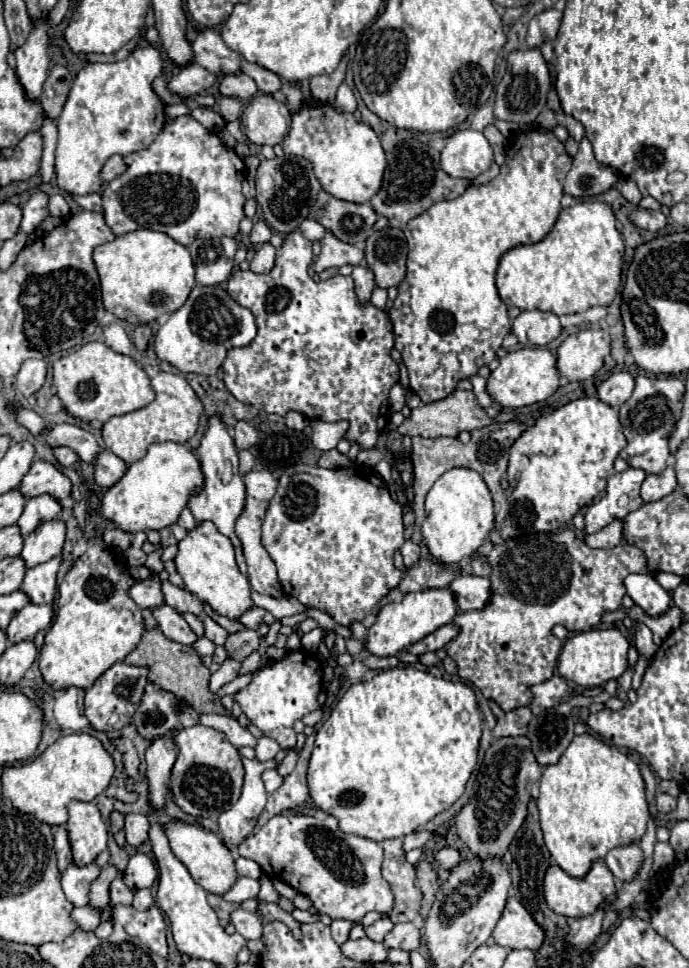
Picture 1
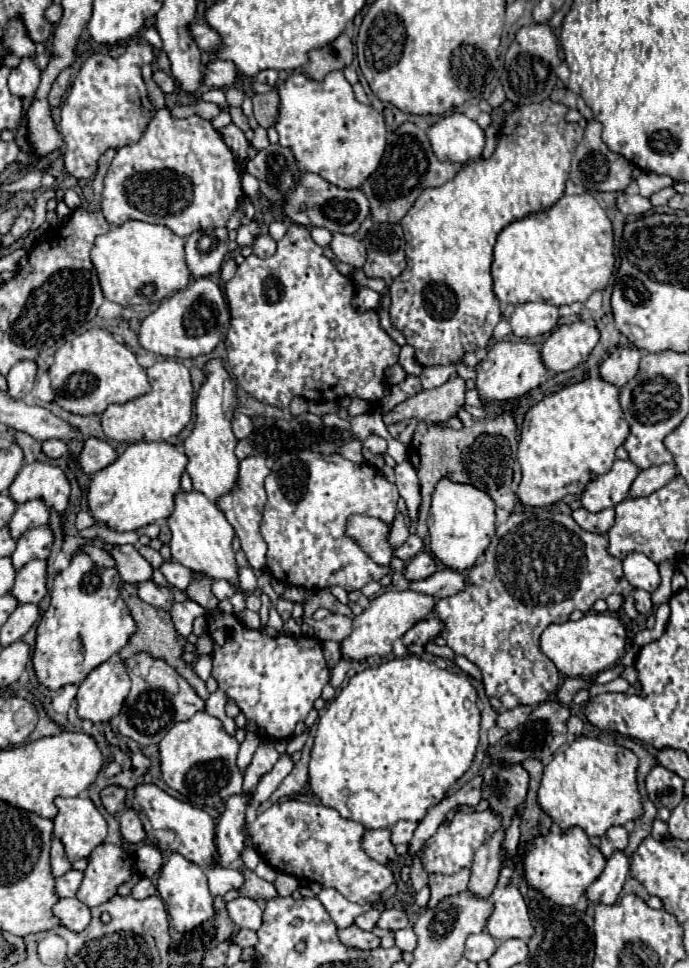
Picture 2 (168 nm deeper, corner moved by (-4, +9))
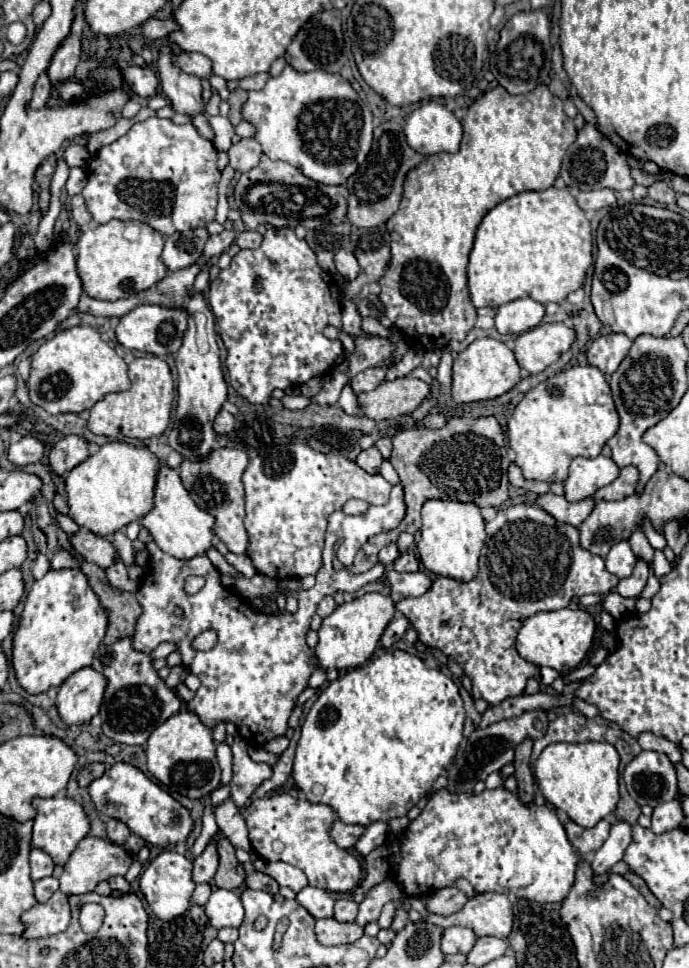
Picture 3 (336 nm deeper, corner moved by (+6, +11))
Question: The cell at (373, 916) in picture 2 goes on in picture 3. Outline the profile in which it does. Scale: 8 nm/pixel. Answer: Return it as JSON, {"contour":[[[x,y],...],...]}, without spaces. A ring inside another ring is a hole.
{"contour":[[[349,897],[335,899],[333,919],[337,919],[337,921],[355,921],[357,909],[359,909],[359,905],[357,905],[353,899],[349,899]]]}

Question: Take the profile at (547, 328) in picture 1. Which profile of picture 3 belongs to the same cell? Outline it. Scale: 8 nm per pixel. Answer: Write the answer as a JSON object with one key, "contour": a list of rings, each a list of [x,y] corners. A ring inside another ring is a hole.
{"contour":[[[525,297],[525,299],[515,299],[497,309],[495,315],[495,329],[501,335],[513,333],[519,335],[523,331],[529,331],[541,323],[545,315],[545,305]]]}

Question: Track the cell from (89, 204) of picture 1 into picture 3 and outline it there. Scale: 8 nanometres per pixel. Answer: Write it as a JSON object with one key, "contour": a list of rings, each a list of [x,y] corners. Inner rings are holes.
{"contour":[[[73,167],[71,173],[69,173],[69,179],[67,179],[67,185],[65,185],[67,195],[73,197],[73,195],[81,193],[81,189],[85,185],[87,185],[87,173],[83,169],[79,169],[79,167]]]}

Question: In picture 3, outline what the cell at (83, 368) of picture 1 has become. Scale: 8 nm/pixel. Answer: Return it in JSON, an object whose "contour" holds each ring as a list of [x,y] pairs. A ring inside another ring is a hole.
{"contour":[[[71,327],[55,333],[31,355],[31,375],[25,381],[31,403],[49,415],[81,413],[101,397],[129,389],[127,363],[101,339],[93,327]]]}

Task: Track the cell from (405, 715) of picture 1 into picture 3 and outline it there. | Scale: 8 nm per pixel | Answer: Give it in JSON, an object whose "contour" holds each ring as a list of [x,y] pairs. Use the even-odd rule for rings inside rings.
{"contour":[[[391,649],[391,651],[383,653],[381,657],[365,663],[363,667],[351,669],[347,675],[335,679],[333,683],[327,685],[325,691],[319,693],[319,697],[315,699],[315,703],[313,703],[311,711],[307,713],[305,723],[301,727],[301,739],[297,743],[295,761],[293,761],[293,781],[311,803],[329,805],[343,823],[369,825],[373,821],[389,821],[393,817],[401,817],[413,805],[417,805],[417,801],[433,787],[433,781],[437,781],[441,771],[453,761],[453,757],[459,749],[459,743],[463,739],[463,723],[465,723],[465,709],[463,709],[463,701],[459,697],[457,685],[447,675],[443,675],[439,669],[427,667],[417,655],[411,655],[401,649]]]}

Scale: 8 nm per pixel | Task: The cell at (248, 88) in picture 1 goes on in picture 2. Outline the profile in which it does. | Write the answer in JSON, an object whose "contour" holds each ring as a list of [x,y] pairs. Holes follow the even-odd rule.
{"contour":[[[213,59],[207,69],[205,69],[205,83],[211,87],[231,87],[239,77],[237,67],[231,61],[221,61],[221,59]]]}

